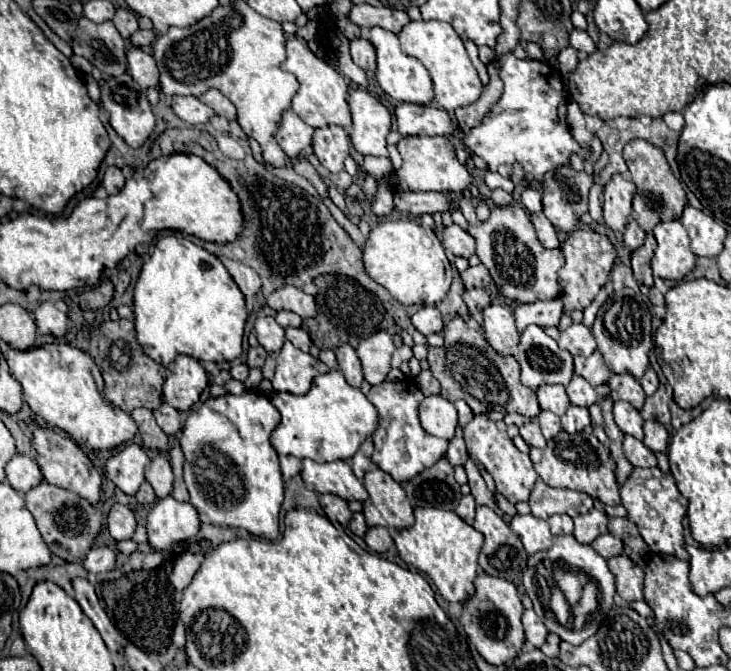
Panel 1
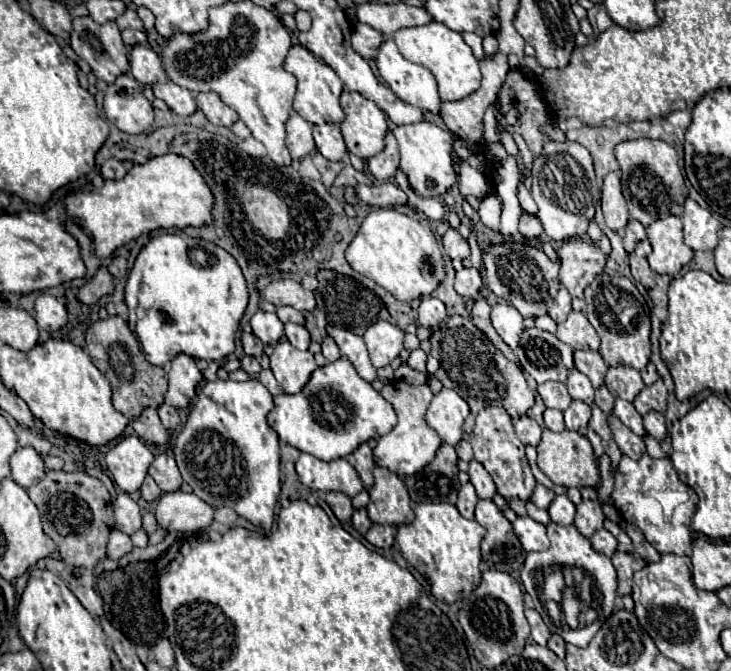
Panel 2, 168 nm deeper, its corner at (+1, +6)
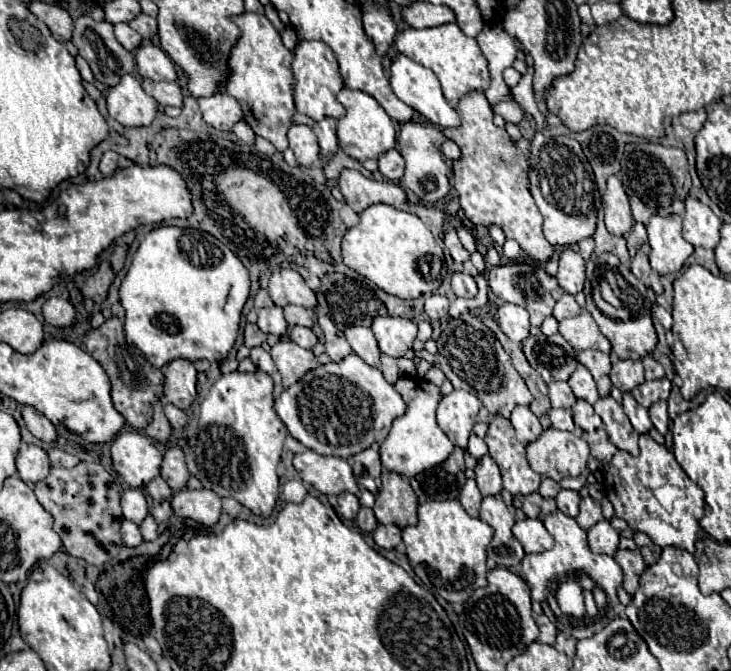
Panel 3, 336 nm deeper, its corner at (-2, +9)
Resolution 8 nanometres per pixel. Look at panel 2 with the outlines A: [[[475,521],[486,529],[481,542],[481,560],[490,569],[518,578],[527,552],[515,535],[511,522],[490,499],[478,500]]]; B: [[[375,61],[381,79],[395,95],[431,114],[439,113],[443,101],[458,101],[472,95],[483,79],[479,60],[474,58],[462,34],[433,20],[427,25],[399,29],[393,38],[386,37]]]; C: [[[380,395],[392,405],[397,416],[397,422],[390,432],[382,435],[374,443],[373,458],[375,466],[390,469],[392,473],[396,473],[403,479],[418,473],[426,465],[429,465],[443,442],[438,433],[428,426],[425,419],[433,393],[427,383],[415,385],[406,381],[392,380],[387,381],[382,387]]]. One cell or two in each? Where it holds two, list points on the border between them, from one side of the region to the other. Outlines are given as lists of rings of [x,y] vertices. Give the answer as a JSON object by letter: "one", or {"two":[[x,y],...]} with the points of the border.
{"A":"one","B":{"two":[[393,37],[397,49],[408,60],[421,64],[431,73],[436,81],[441,101]]},"C":"one"}

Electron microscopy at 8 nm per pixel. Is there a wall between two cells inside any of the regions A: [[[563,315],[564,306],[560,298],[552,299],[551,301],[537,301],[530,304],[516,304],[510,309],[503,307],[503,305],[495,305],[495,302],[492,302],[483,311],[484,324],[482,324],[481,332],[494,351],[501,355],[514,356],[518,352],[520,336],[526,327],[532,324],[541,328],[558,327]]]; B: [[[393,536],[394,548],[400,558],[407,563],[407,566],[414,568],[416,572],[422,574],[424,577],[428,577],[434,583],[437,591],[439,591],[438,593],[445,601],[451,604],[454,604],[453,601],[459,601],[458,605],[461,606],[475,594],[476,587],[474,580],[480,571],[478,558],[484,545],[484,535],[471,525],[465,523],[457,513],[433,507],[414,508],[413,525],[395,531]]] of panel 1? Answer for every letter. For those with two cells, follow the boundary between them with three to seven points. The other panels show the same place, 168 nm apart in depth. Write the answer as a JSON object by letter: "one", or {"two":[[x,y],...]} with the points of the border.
{"A":{"two":[[513,308],[516,329],[520,335]]},"B":"one"}

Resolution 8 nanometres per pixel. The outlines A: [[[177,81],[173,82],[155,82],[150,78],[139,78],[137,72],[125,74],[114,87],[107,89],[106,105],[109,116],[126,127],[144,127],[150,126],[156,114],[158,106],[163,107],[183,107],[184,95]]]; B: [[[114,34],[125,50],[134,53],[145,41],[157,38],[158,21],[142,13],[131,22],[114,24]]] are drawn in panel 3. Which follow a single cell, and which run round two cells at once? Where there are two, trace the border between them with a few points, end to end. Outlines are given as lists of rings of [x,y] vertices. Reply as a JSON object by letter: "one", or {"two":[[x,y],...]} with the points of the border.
{"A":{"two":[[141,78],[140,86],[142,89],[160,104]]},"B":{"two":[[128,22],[136,31],[146,40]]}}

